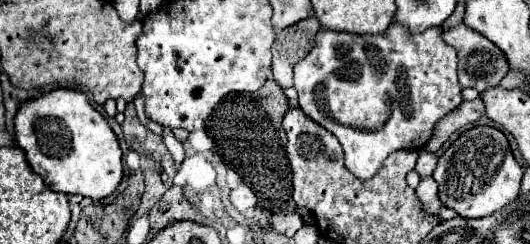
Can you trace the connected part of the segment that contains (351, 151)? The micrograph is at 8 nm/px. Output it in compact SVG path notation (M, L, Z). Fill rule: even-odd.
M396 20L382 34L348 34L348 32L336 32L336 30L322 28L316 34L316 42L314 42L314 48L310 50L310 54L294 66L294 88L298 92L298 102L300 102L302 112L308 118L318 120L320 126L330 130L340 140L342 148L344 148L344 156L346 156L346 168L354 176L372 178L372 174L376 174L376 170L380 168L380 162L384 162L384 158L388 154L396 152L396 150L420 150L428 142L428 138L432 136L434 124L442 116L446 116L448 112L452 112L454 108L458 108L462 104L462 86L458 84L458 76L456 76L458 56L440 38L440 34L442 34L442 28L432 28L430 32L410 34ZM352 62L360 62L360 66L368 66L368 70L372 70L372 74L386 76L388 82L392 82L388 86L392 112L390 112L390 118L386 120L386 124L380 130L370 132L370 130L356 130L356 128L350 128L350 126L342 126L342 124L338 124L336 120L332 120L330 116L324 114L324 102L320 98L320 80L336 78L336 74L340 74L340 66L352 66Z

